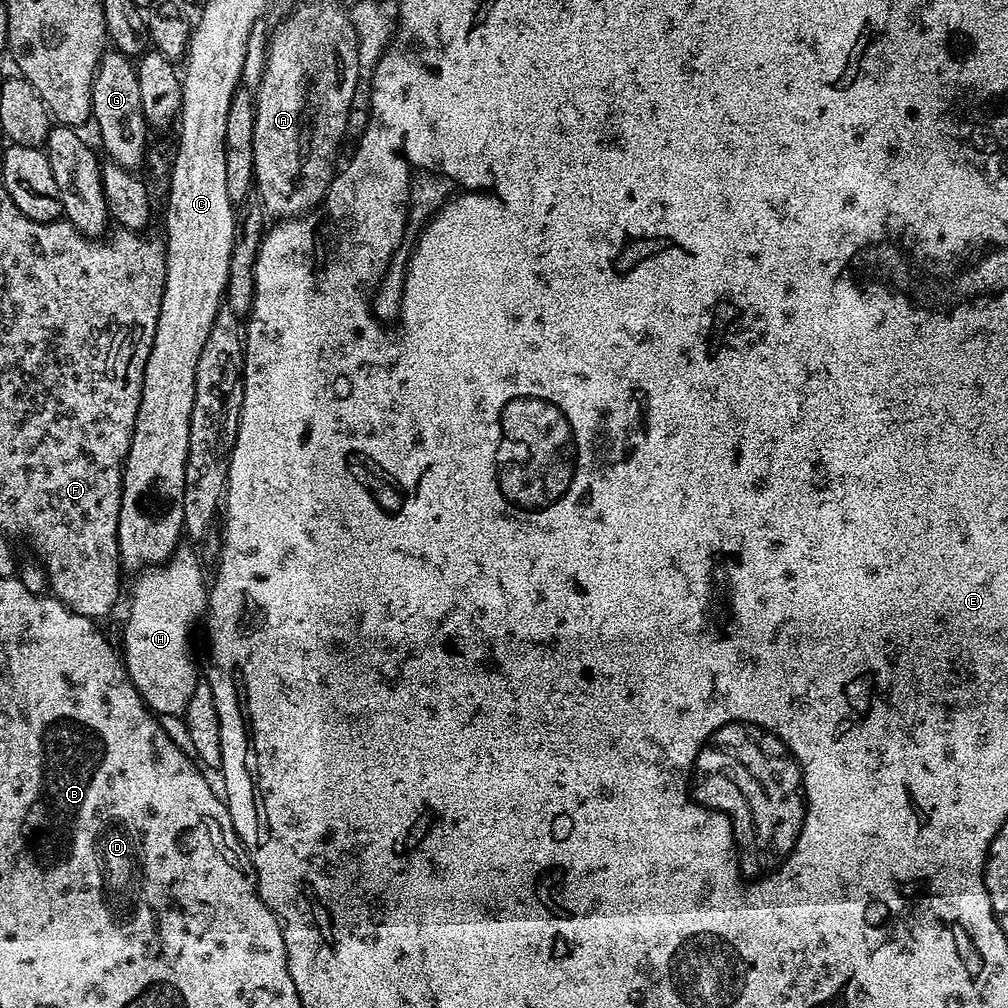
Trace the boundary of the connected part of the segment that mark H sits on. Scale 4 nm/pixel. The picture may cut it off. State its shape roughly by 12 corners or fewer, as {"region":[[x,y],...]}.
{"region":[[145,568],[122,647],[153,713],[198,683],[188,635],[208,607],[200,568]]}

